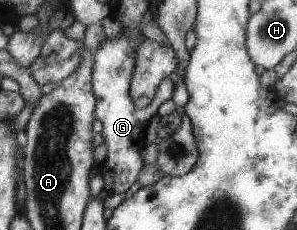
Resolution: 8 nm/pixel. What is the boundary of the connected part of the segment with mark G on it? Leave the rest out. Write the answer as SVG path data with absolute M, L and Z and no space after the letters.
M118 34L113 38L105 38L101 45L93 53L91 86L95 98L94 118L101 122L102 129L100 140L106 146L107 153L101 163L103 170L97 170L103 189L109 195L125 192L131 184L137 180L137 175L143 166L141 162L141 150L145 145L143 139L147 122L155 116L159 105L169 99L173 94L173 82L169 77L163 77L156 81L153 89L153 98L147 106L137 108L129 96L129 82L131 72L135 66L135 46L125 38L125 34Z

